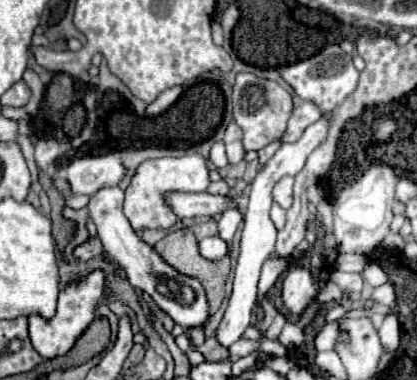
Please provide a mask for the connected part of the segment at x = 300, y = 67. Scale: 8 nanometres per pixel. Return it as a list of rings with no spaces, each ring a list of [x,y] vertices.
[[[327,45],[321,53],[285,67],[281,71],[281,77],[293,87],[293,91],[301,99],[313,101],[323,111],[331,111],[337,105],[341,105],[347,95],[351,95],[355,91],[357,81],[359,81],[359,71],[355,69],[353,57],[349,53],[345,53],[339,45]]]

